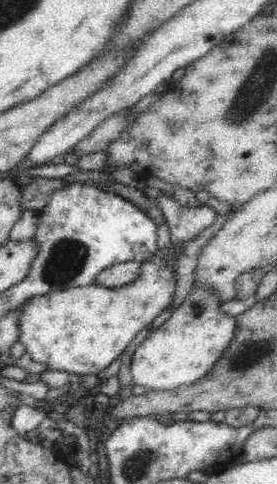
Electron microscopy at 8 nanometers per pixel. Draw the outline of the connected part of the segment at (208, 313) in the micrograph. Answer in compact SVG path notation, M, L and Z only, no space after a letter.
M192 288L171 317L134 350L129 363L134 385L166 391L190 385L206 375L234 337L234 316L218 310L220 303L212 290Z

